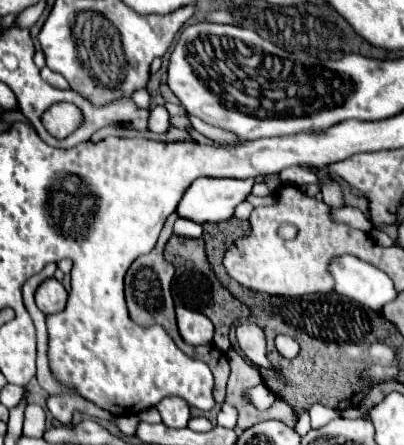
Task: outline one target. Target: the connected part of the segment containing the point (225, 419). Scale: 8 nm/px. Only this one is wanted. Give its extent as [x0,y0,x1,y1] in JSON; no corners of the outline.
[218,403,238,429]

